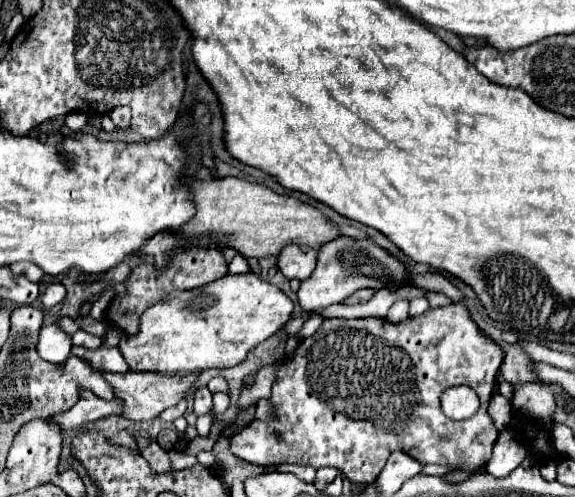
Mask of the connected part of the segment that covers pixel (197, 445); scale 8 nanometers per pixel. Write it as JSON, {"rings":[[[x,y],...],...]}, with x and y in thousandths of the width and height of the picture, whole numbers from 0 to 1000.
{"rings":[[[374,845],[370,857],[367,857],[363,881],[339,881],[339,885],[332,885],[332,889],[325,893],[325,897],[332,897],[332,901],[329,901],[329,913],[339,918],[339,913],[350,909],[350,905],[367,905],[370,893],[374,893],[374,881],[377,881],[377,873],[381,873],[381,857],[384,857],[384,849]]]}

